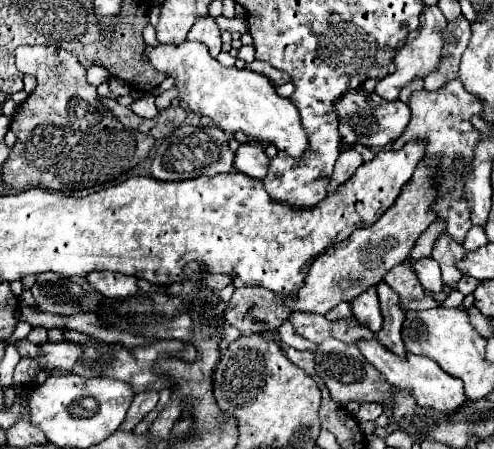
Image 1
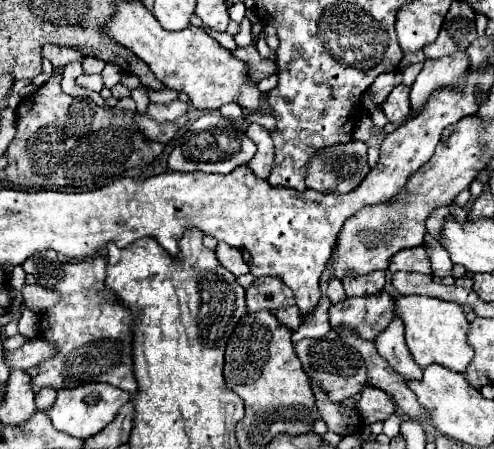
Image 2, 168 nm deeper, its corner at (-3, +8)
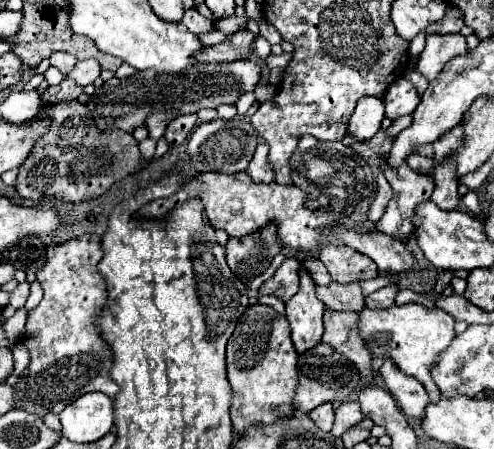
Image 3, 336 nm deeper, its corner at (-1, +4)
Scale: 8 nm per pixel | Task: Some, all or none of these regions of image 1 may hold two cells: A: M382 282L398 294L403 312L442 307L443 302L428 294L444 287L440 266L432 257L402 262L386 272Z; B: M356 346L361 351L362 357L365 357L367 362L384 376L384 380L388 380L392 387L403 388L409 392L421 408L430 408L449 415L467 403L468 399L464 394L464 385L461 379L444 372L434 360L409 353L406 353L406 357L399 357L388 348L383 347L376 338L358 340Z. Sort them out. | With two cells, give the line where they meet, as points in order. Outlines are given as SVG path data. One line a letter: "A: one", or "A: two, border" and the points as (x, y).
A: two, border (409, 260), (408, 263), (412, 271), (427, 293)
B: one

